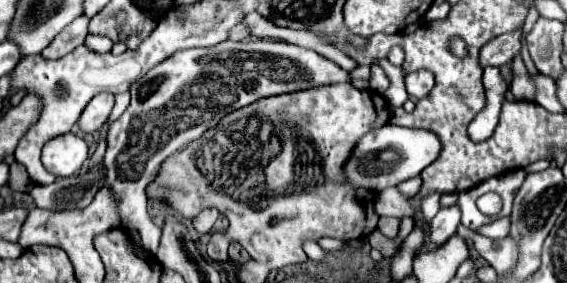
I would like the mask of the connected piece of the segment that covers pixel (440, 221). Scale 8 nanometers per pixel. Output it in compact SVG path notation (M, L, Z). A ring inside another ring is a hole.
M457 204L453 206L443 206L437 216L431 220L431 232L429 232L429 238L435 242L435 244L443 244L447 242L451 236L457 234L457 226L461 222L461 210Z

